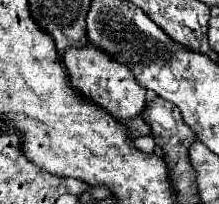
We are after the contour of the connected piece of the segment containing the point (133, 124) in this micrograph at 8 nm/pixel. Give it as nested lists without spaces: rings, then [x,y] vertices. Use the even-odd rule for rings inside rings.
[[[136,117],[136,121],[126,121],[126,127],[128,127],[128,137],[130,139],[136,139],[136,137],[142,137],[142,135],[150,133],[150,129],[142,121],[142,117]]]

